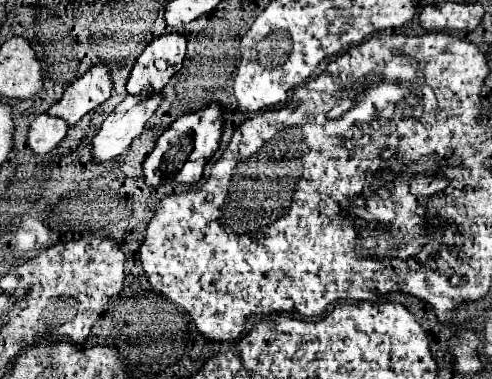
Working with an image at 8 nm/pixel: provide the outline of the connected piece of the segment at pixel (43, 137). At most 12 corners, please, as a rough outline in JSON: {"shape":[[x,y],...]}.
{"shape":[[40,114],[30,124],[28,148],[48,154],[62,142],[62,118]]}

